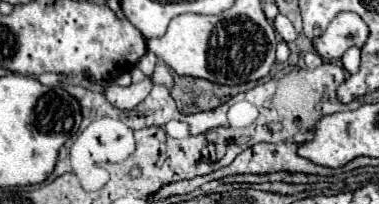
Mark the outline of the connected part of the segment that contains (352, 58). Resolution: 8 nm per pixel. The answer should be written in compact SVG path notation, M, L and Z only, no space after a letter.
M351 46L351 48L345 52L345 56L341 58L341 62L343 62L343 68L345 68L347 72L355 74L355 72L357 72L357 66L359 66L359 48L357 48L357 46Z

